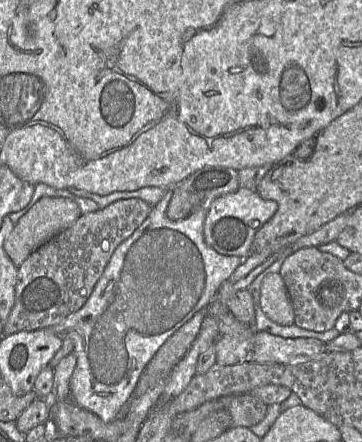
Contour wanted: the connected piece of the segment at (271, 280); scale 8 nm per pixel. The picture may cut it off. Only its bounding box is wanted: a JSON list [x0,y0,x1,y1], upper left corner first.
[260,273,294,326]

